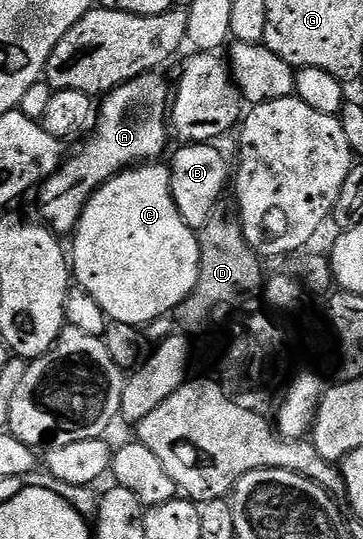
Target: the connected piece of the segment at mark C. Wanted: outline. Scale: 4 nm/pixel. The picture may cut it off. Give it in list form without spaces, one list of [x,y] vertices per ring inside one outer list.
[[[161,162],[127,168],[105,181],[86,202],[71,239],[71,272],[76,283],[99,302],[110,321],[119,324],[142,326],[168,312],[170,315],[189,297],[199,278],[197,232],[183,222],[175,206],[168,167]]]

